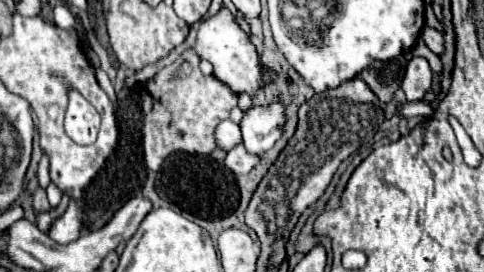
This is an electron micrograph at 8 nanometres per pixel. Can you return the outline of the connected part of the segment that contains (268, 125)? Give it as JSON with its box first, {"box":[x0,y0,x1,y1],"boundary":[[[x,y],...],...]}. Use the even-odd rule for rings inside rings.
{"box":[240,97,286,155],"boundary":[[[276,97],[272,103],[252,105],[250,109],[246,109],[240,121],[246,149],[256,155],[272,149],[284,133],[286,119],[286,103],[280,97]]]}

